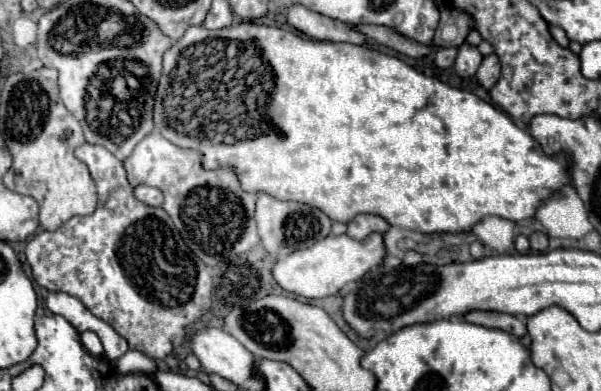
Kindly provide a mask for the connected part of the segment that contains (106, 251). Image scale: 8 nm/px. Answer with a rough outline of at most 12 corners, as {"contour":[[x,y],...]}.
{"contour":[[103,146],[93,214],[25,254],[49,292],[153,360],[209,312],[211,272]]}

